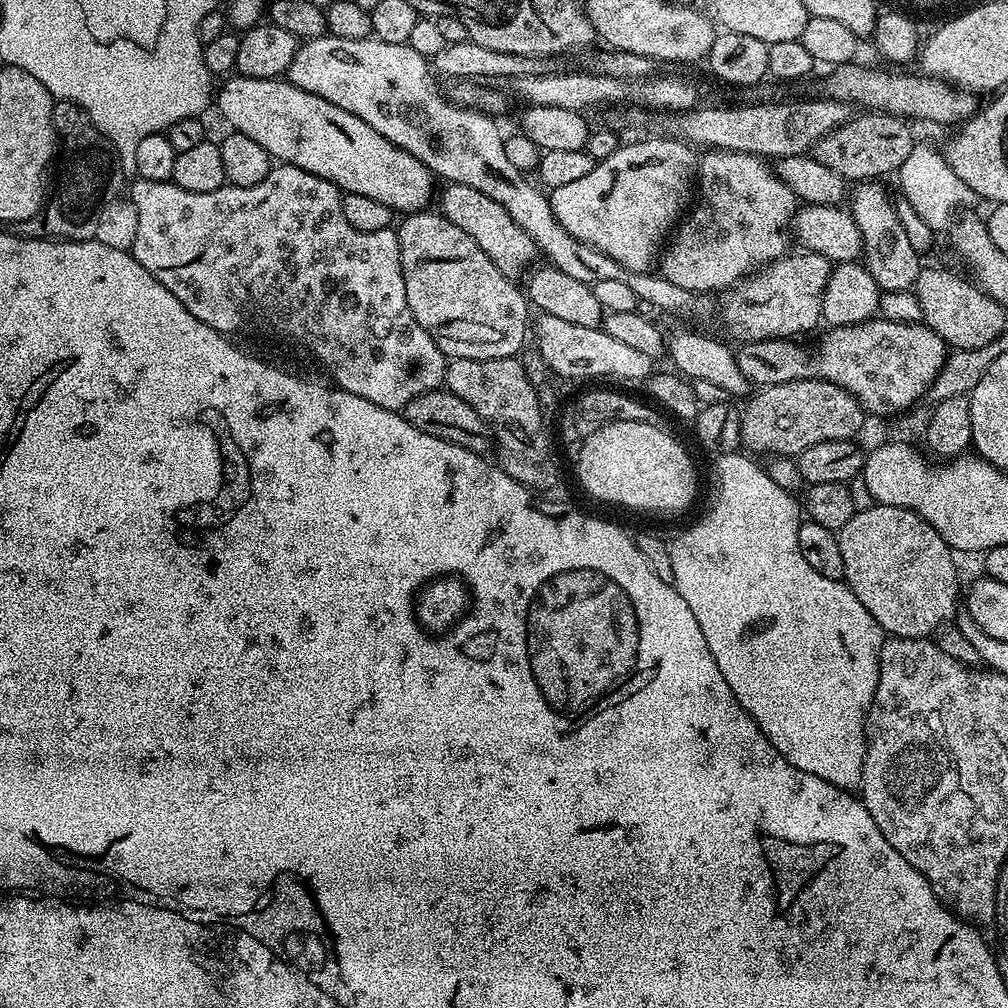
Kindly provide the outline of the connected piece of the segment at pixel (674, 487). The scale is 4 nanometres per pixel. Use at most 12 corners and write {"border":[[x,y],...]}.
{"border":[[663,427],[583,437],[576,476],[596,500],[680,512],[696,468]]}

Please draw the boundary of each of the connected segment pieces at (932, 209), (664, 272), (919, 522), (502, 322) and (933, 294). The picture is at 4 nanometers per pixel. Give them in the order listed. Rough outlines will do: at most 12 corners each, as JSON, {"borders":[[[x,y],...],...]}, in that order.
{"borders":[[[913,143],[899,195],[934,230],[978,200],[947,155]],[[705,151],[659,275],[720,294],[785,256],[796,195]],[[874,503],[838,535],[843,581],[889,637],[962,604],[957,557],[916,512]],[[436,210],[395,229],[445,357],[515,357],[530,301]],[[921,267],[922,322],[949,349],[1006,329],[1006,308],[971,279]]]}

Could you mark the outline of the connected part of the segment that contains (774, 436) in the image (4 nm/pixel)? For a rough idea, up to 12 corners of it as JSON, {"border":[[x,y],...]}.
{"border":[[795,380],[743,405],[749,453],[795,458],[859,437],[866,413],[842,386]]}

